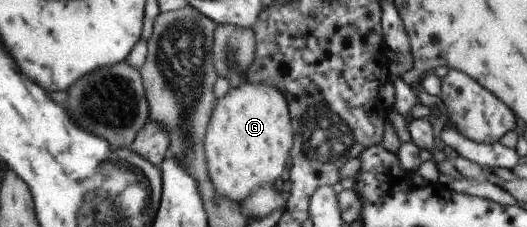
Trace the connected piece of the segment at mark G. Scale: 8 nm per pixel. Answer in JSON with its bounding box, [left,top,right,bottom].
[203,81,294,204]

